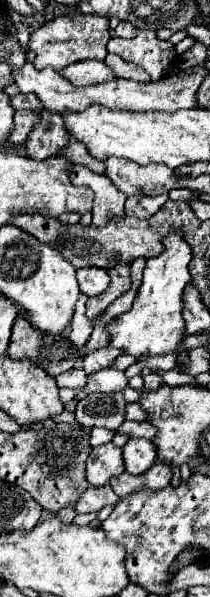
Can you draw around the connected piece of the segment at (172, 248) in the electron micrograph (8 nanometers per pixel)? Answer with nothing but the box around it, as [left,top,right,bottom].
[108,233,192,359]

